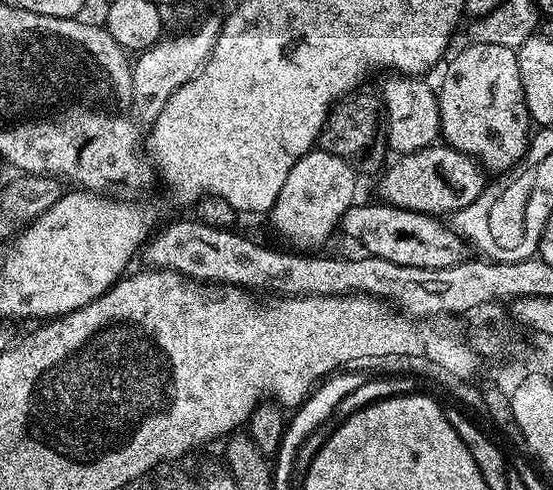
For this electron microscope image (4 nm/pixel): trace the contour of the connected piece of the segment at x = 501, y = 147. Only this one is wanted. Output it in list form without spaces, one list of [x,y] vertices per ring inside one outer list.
[[[473,42],[466,50],[459,51],[451,58],[448,59],[449,67],[441,78],[441,90],[439,86],[436,91],[441,117],[440,137],[444,145],[463,152],[469,158],[476,158],[486,171],[504,172],[512,169],[524,157],[531,137],[531,119],[523,96],[517,52],[511,48],[503,48],[503,44]]]

